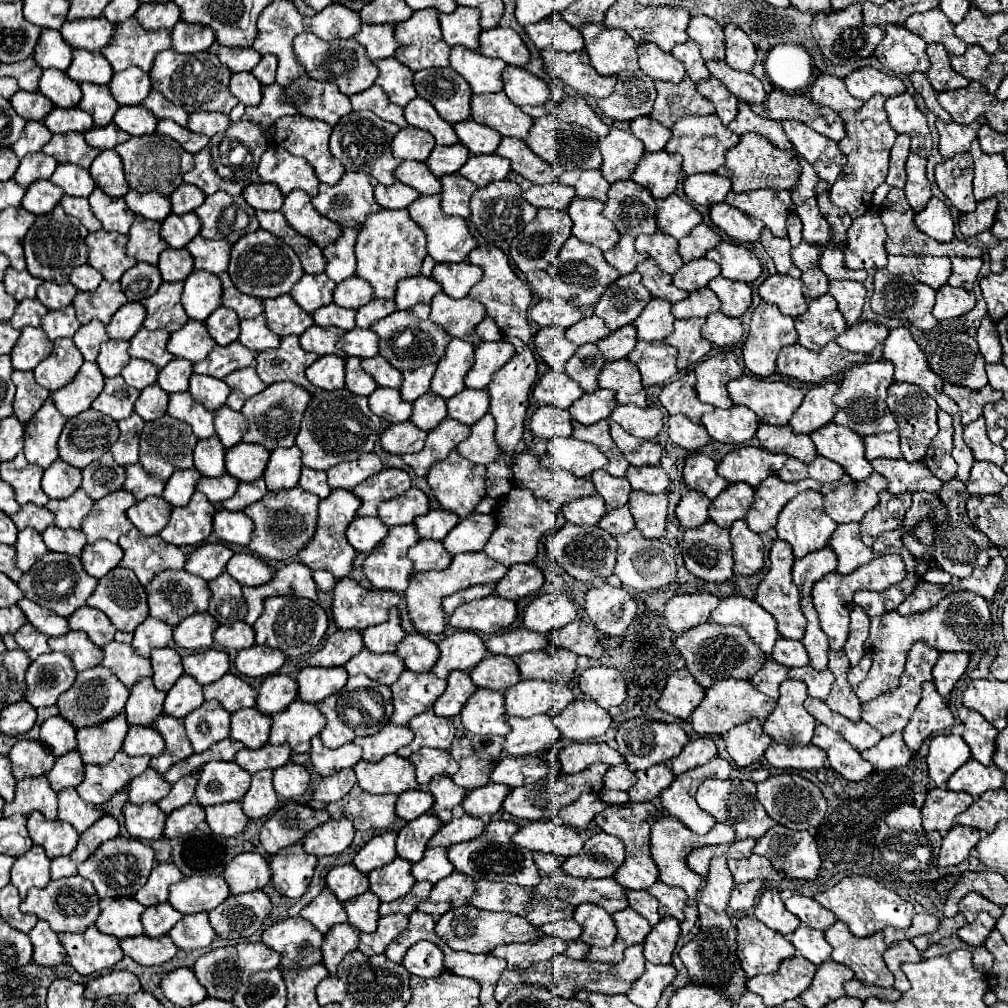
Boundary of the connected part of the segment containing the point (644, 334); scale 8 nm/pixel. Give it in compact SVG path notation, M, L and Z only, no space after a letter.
M651 298L639 318L633 322L639 340L663 340L673 332L671 302L661 298Z

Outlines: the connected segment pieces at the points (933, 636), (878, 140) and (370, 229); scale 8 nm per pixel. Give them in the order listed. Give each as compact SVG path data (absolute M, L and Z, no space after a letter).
M953 592L947 594L937 606L911 616L901 616L897 612L893 614L881 614L877 618L871 618L871 634L865 642L865 652L873 658L873 666L867 674L867 678L857 686L855 694L861 700L861 704L887 694L899 686L899 678L905 672L907 652L915 642L923 642L927 646L933 646L939 652L955 650L955 652L977 652L989 646L991 642L991 612L985 598L973 594L973 592Z
M875 94L865 102L865 106L857 112L845 110L839 116L845 122L847 136L839 142L841 152L847 156L847 164L843 166L835 186L831 188L831 202L845 208L851 218L857 218L865 214L873 204L873 190L885 182L887 176L887 162L889 162L889 152L893 148L893 142L897 138L897 132L889 126L887 114L885 114L885 96Z
M381 210L369 214L359 238L355 242L357 276L365 278L373 288L373 298L393 298L399 280L419 274L421 262L427 256L425 234L409 218L407 210Z

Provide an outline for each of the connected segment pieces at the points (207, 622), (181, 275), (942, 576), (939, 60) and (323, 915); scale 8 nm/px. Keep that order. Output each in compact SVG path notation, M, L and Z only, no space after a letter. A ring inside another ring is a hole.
M209 612L187 616L173 632L173 640L177 646L187 650L205 650L213 644L213 632L217 628L217 620Z
M167 248L159 258L159 270L165 282L179 282L185 280L193 272L193 256L187 248L175 250Z
M933 566L933 568L929 568L927 572L925 572L925 576L923 576L927 582L933 582L933 584L949 584L951 582L951 574L949 572L945 572L945 570L941 570L939 566Z
M929 44L927 46L927 56L931 60L931 68L927 72L931 86L937 92L945 92L945 90L957 90L957 88L965 88L969 84L969 80L961 74L957 74L951 68L949 62L949 54L945 50L945 46L941 44Z
M323 890L309 906L305 906L301 910L301 918L309 920L321 934L329 932L335 924L347 922L345 908L331 890Z

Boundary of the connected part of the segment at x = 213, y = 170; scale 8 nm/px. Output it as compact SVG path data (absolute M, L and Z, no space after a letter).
M279 84L263 86L263 100L257 106L247 106L243 118L239 122L233 122L229 126L229 130L213 136L211 142L193 156L195 168L191 172L187 172L183 180L187 184L201 188L205 194L215 194L219 190L223 190L227 194L241 194L247 184L259 182L261 178L257 176L257 166L259 166L261 154L269 146L265 132L273 126L277 118L295 115L295 108L291 104L279 102L281 94L283 94L283 86L279 86Z

